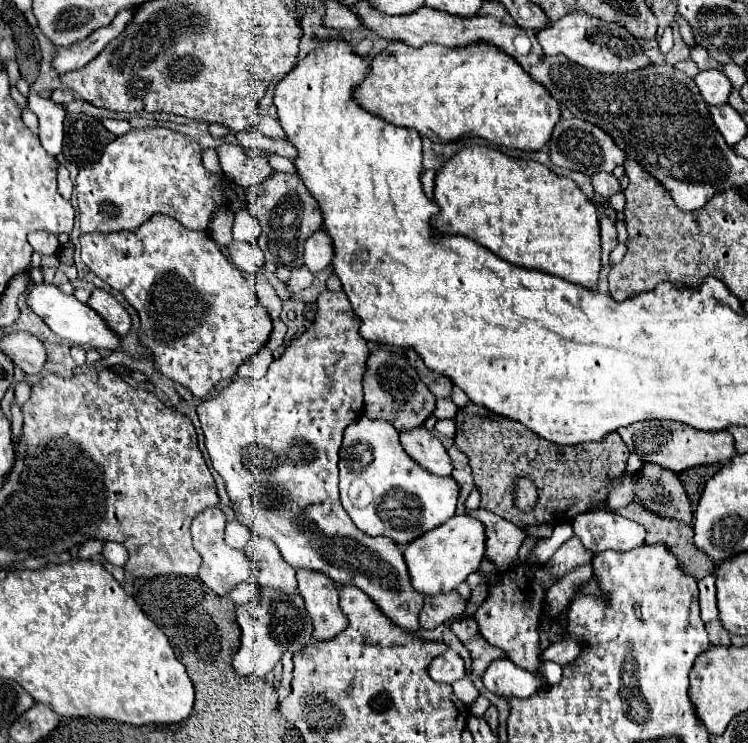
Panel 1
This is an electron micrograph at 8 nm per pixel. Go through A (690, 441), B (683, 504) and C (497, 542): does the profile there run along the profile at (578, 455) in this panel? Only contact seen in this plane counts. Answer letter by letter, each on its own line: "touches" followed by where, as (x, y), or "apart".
A: touches (624, 441)
B: touches (611, 480)
C: touches (504, 518)

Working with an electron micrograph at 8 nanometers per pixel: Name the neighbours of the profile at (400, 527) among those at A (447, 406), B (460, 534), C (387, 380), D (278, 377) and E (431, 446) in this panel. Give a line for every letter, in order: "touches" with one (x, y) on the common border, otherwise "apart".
A: apart
B: touches (428, 531)
C: touches (383, 419)
D: touches (341, 502)
E: touches (415, 460)

